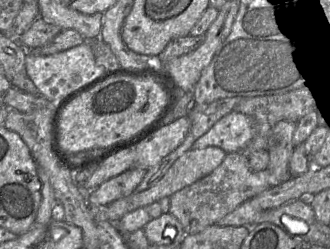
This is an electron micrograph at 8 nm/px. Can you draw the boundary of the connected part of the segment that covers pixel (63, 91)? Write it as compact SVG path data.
M91 42L48 56L41 56L27 51L25 58L26 71L29 78L38 88L40 95L52 104L58 105L74 93L93 84L109 72L97 65L91 48Z

